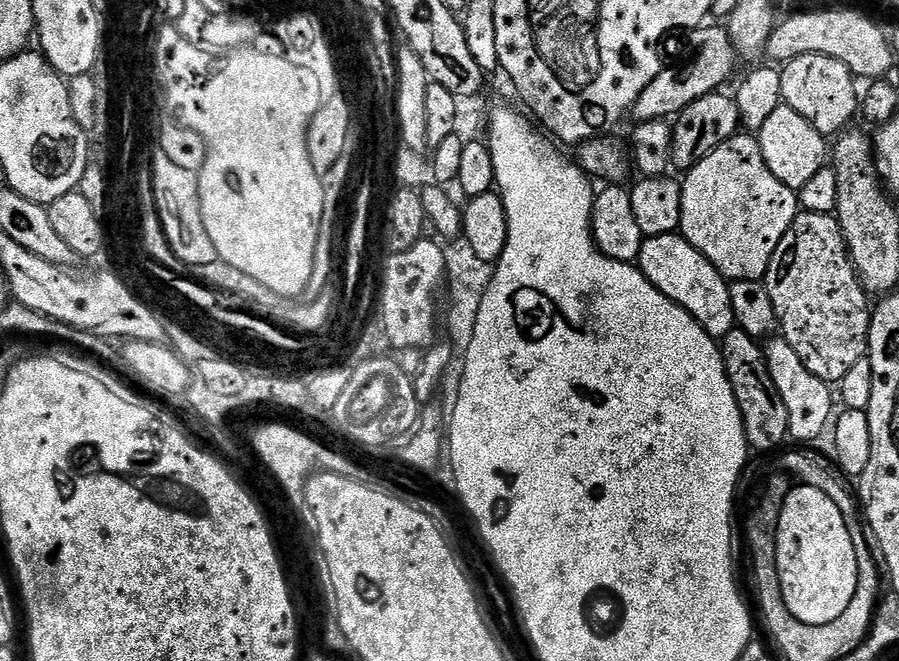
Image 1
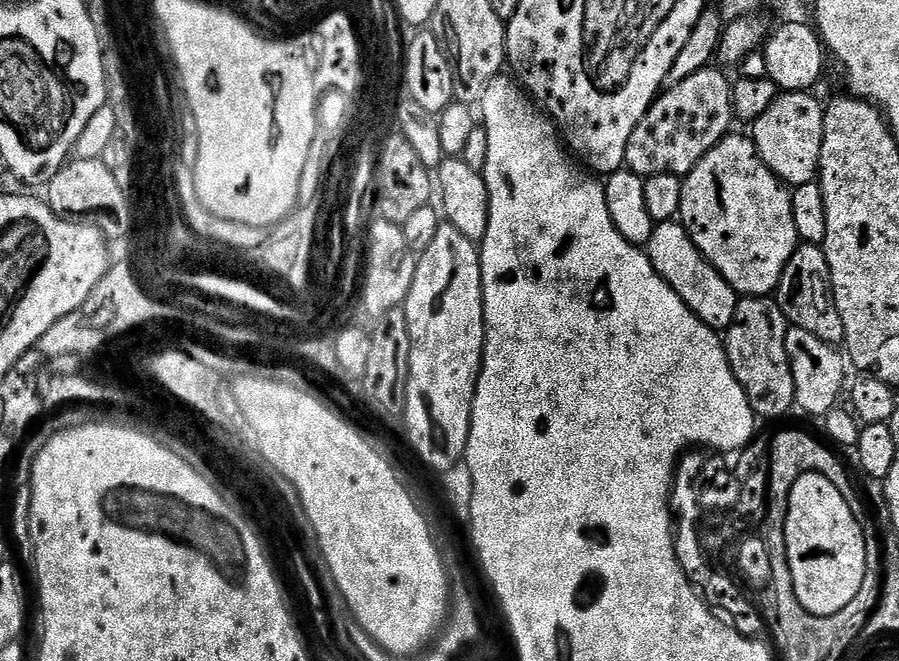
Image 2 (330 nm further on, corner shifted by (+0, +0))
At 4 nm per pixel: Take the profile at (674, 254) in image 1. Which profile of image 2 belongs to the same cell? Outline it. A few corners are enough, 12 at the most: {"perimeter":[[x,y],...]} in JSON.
{"perimeter":[[679,222],[646,245],[654,270],[706,326],[734,322],[738,293]]}

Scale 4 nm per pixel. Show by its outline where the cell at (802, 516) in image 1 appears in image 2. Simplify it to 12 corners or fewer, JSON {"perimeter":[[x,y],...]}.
{"perimeter":[[820,473],[790,490],[794,594],[838,614],[866,577],[854,510]]}

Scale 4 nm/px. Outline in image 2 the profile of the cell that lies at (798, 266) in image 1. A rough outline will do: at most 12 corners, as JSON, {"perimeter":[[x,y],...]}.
{"perimeter":[[801,243],[774,299],[791,327],[843,345],[821,245]]}

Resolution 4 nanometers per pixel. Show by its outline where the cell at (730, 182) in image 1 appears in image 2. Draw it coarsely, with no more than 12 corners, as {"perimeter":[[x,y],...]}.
{"perimeter":[[747,135],[683,177],[678,220],[741,297],[771,297],[801,239]]}

